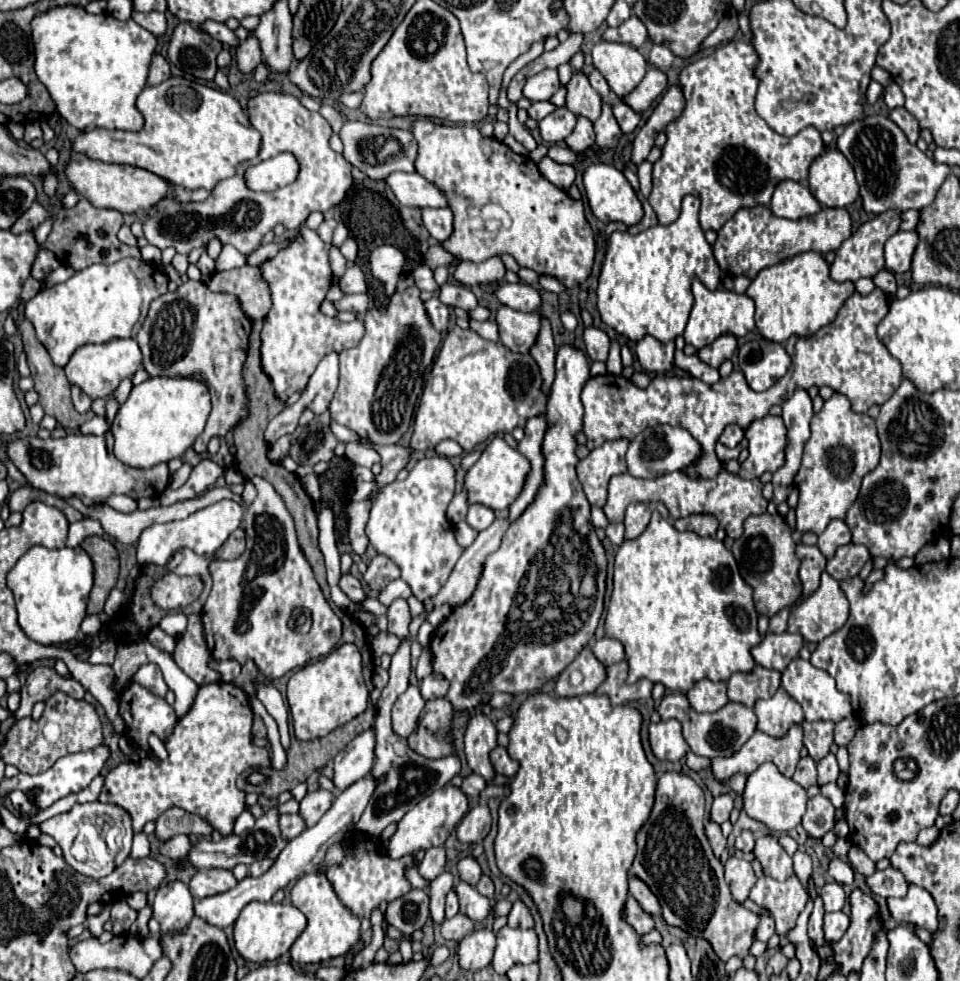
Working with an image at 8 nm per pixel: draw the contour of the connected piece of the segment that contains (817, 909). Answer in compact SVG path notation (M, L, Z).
M817 893L817 897L815 897L815 907L813 907L813 913L811 913L811 919L809 919L809 937L811 937L817 945L827 943L827 941L823 939L823 903L821 903L819 893Z

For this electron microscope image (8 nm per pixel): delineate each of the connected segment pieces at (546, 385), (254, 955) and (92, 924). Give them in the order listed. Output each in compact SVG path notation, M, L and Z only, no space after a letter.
M541 317L541 329L539 329L537 341L529 353L539 363L541 377L543 377L543 389L549 393L551 383L555 379L555 343L553 343L551 325L549 325L547 317Z
M251 901L235 921L235 947L237 951L253 963L275 961L289 951L293 941L303 933L307 917L291 903L259 903Z
M105 905L105 911L101 915L87 919L87 929L91 931L93 937L99 937L103 933L103 925L107 919L109 919L109 905Z

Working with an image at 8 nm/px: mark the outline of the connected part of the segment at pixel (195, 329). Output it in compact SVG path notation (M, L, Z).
M199 281L183 283L175 293L165 293L157 297L149 307L149 313L137 333L137 343L143 353L143 367L149 373L149 377L159 377L159 375L161 377L191 377L201 383L207 383L213 411L201 435L225 435L245 415L247 395L245 395L241 371L243 371L243 363L247 355L249 333L251 333L251 321L241 311L239 301L227 293L213 293Z

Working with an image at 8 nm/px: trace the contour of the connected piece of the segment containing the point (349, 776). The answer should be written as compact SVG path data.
M367 729L361 735L357 735L333 761L333 785L343 791L351 787L355 781L363 779L375 761L375 731Z

